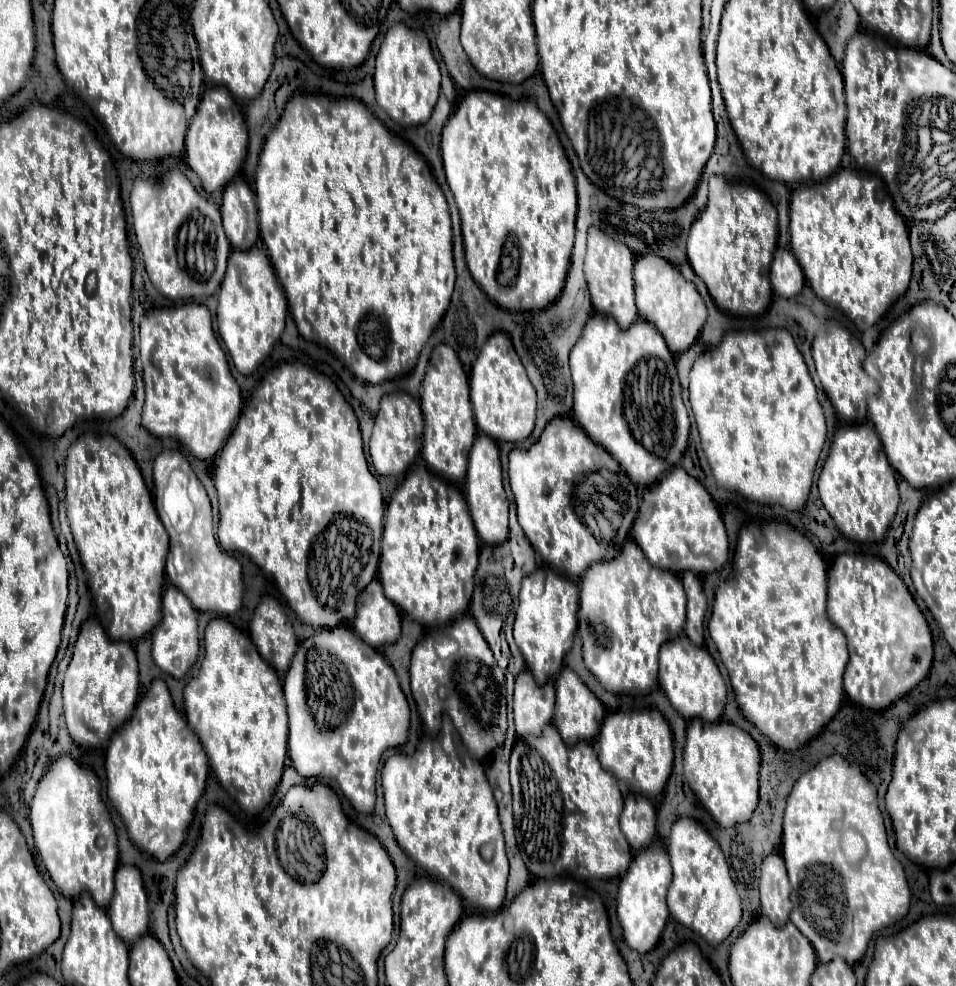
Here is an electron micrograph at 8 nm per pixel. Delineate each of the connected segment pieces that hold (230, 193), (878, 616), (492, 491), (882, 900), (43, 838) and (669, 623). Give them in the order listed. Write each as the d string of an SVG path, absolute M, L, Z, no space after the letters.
M234 180L222 196L222 224L234 250L248 250L258 240L256 198L244 180Z
M858 554L836 556L828 570L826 614L832 620L832 624L844 632L848 640L850 662L844 672L844 690L852 702L870 710L884 710L926 678L934 654L930 628L904 582L882 558Z
M478 434L470 450L470 464L466 474L466 502L474 520L478 538L488 546L500 546L508 538L508 498L502 486L502 466L498 444L486 434Z
M840 756L820 760L812 770L802 774L792 788L784 812L782 858L792 884L790 898L794 912L790 920L810 940L818 960L824 964L840 956L854 966L864 956L876 930L892 926L908 914L910 890L904 868L888 846L876 788L856 766L850 766Z
M62 756L56 758L50 766L44 778L38 784L38 790L32 798L30 806L30 822L34 830L34 842L36 848L44 860L44 868L50 872L50 878L58 886L58 890L66 898L74 898L82 892L88 892L96 906L102 910L108 908L108 902L114 894L114 872L118 866L118 840L116 840L116 828L110 820L108 808L100 798L100 780L86 768L82 768L74 758Z
M626 542L620 554L610 562L594 562L580 582L578 632L582 638L584 666L594 678L614 694L650 694L658 682L658 652L664 642L678 638L684 632L686 594L681 578L668 570L656 570L636 542Z

